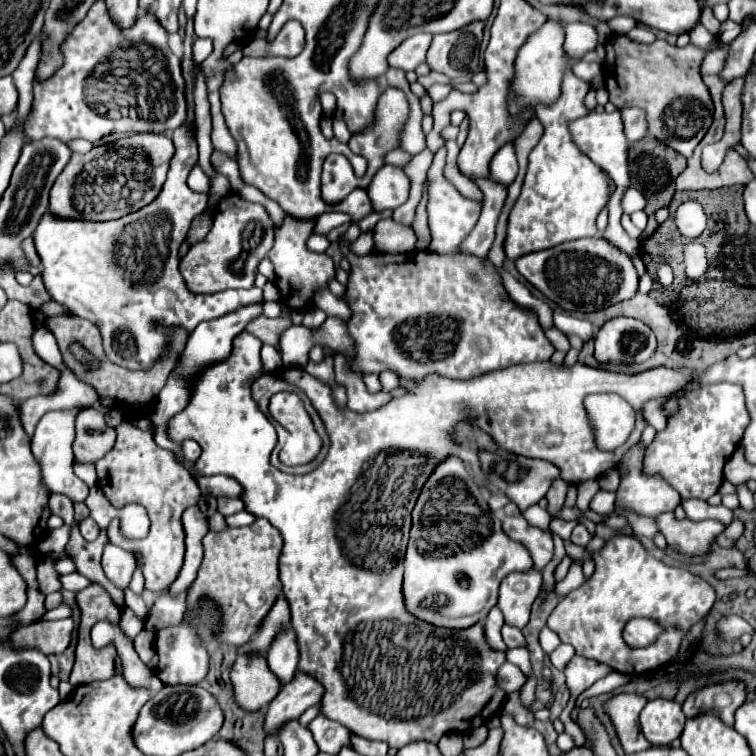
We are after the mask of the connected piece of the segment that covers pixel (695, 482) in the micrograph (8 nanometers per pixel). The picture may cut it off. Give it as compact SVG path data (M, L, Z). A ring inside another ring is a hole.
M711 383L699 385L683 395L679 411L667 421L667 429L657 433L645 451L643 473L663 477L681 499L707 501L723 481L723 465L735 453L747 425L749 411L739 385Z

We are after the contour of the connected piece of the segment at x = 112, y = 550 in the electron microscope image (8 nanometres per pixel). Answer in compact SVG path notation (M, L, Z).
M107 543L103 551L103 571L117 587L125 589L135 571L135 557L129 551Z

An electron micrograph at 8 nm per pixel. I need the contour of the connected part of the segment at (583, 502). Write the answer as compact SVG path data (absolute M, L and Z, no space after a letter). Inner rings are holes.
M591 479L587 483L579 483L577 485L577 509L589 511L589 503L597 491L599 491L599 483L595 479Z

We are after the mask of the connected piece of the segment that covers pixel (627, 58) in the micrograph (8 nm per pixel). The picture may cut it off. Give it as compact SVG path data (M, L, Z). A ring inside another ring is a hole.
M613 35L607 41L607 57L603 63L609 101L617 109L643 107L647 111L649 135L679 151L683 157L691 157L713 119L713 101L701 79L703 57L705 51L693 43L677 47L657 39L651 45L643 45L627 39L627 35Z

